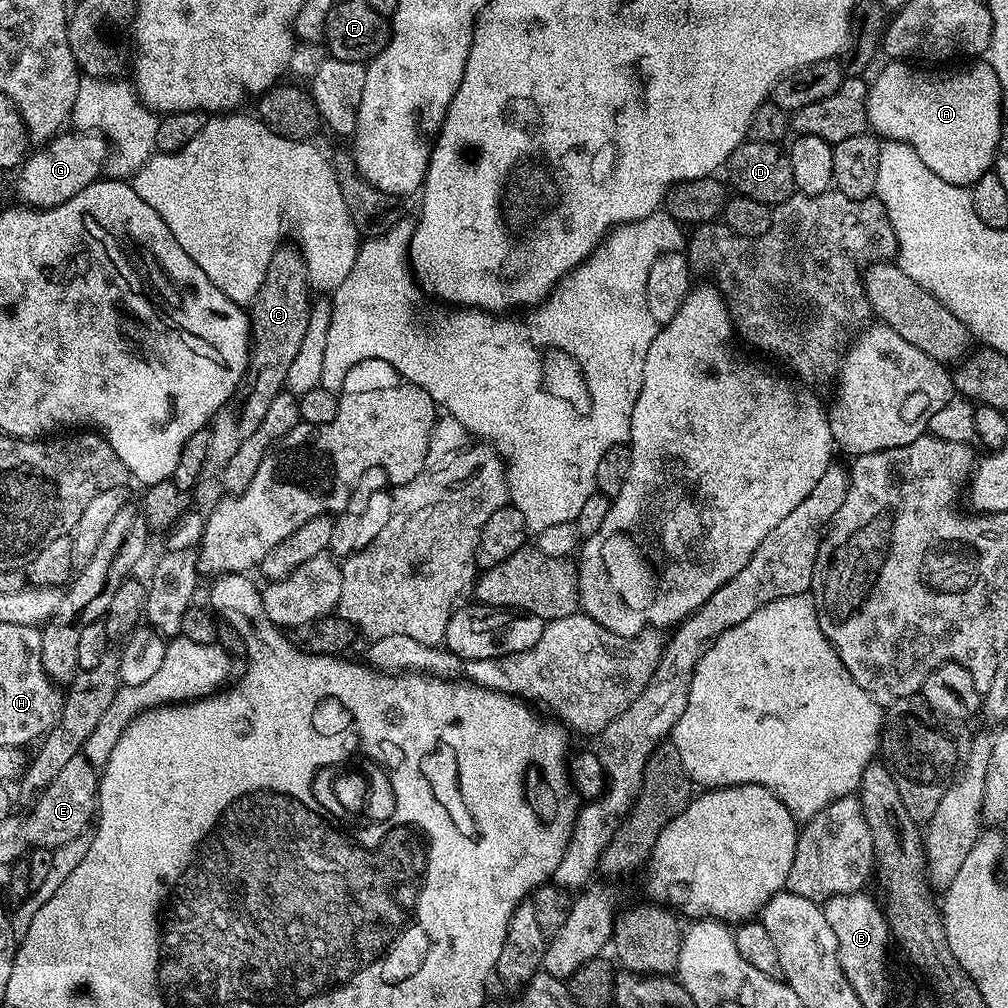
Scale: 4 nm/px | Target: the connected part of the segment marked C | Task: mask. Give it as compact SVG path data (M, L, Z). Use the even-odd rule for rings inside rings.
M281 246L270 258L270 266L266 266L264 281L260 283L260 288L256 292L256 297L252 299L250 305L250 323L252 326L252 347L248 357L248 371L236 393L217 412L208 430L209 453L206 454L207 473L216 473L222 470L226 462L238 452L238 449L251 434L257 430L258 425L270 410L270 402L278 393L285 391L288 375L292 372L292 367L296 364L296 359L300 356L300 351L304 348L304 339L308 336L308 323L312 320L312 304L308 301L310 285L307 276L307 264L299 247Z

